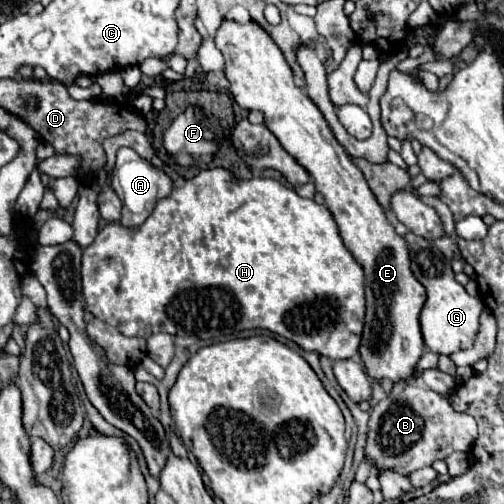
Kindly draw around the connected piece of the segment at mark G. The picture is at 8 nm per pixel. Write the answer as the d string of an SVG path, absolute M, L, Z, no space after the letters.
M407 232L405 240L409 244L409 258L411 258L413 276L427 290L427 300L425 300L425 306L423 306L421 318L419 318L425 348L429 352L447 354L447 356L453 352L471 348L475 334L477 334L477 328L479 328L479 314L483 310L481 300L477 296L467 294L467 290L455 280L455 274L451 270L449 260L441 254L441 250L433 242L429 242L413 232Z

